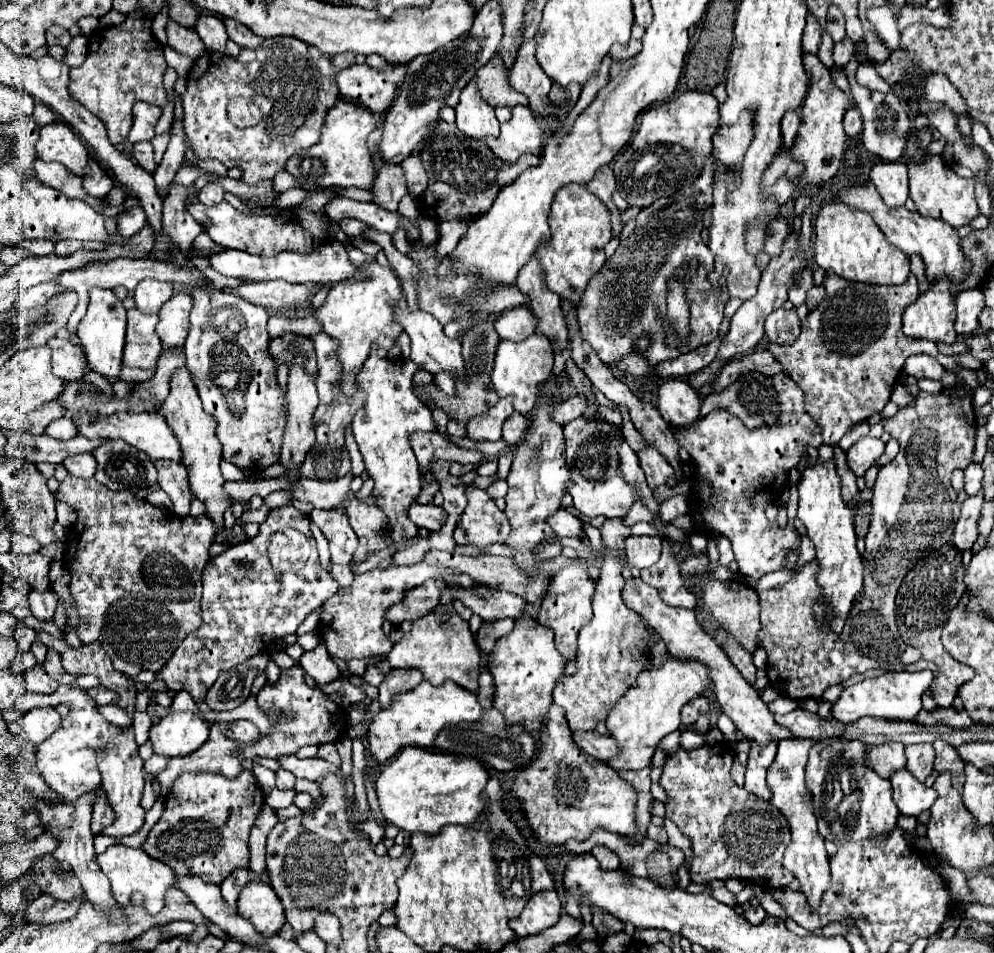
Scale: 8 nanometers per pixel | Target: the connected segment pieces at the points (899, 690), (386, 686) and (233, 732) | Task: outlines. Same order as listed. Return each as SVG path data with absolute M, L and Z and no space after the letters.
M930 670L922 672L888 672L878 678L862 680L842 692L838 702L832 706L832 718L852 724L864 716L882 718L882 720L914 720L914 716L922 710L920 696L930 688L934 674Z
M392 670L384 678L384 682L380 684L380 696L378 696L378 700L380 700L382 708L386 704L390 704L392 696L396 696L398 692L402 692L404 688L414 688L416 684L420 684L420 680L422 680L422 674L418 678L418 674L410 672L410 670Z
M234 720L226 728L226 736L230 736L230 740L238 744L250 744L260 740L260 730L250 720Z

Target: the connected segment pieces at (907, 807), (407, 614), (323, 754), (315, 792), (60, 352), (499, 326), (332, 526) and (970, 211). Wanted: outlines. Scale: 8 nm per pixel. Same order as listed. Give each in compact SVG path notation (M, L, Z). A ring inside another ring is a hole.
M906 768L892 772L890 782L894 788L894 802L904 816L918 816L920 812L928 810L936 800L934 788L924 786Z
M426 580L420 586L410 588L400 604L394 604L386 610L384 620L392 626L400 626L404 620L418 620L432 612L440 604L440 592L444 590L444 582Z
M322 744L322 746L320 746L320 750L318 750L318 758L324 758L324 760L328 760L328 762L336 764L336 766L340 766L340 764L342 764L342 760L340 760L338 750L336 750L336 746L334 746L334 744Z
M296 780L294 790L296 790L296 792L306 792L306 794L310 794L314 800L320 796L318 784L314 784L314 782L310 782L310 780Z
M52 338L48 342L52 348L52 364L54 364L54 376L58 376L64 382L74 382L84 378L90 372L86 352L78 346L74 346L70 340L58 340Z
M518 306L514 310L508 310L496 318L496 332L504 340L522 342L536 330L536 316L526 306Z
M342 506L332 510L320 510L314 508L310 512L310 520L322 530L330 544L330 556L336 564L350 564L356 548L358 548L358 536L352 530L348 522L348 514Z
M926 154L920 162L906 160L908 166L908 178L910 178L910 198L916 204L916 210L922 216L938 218L954 228L960 228L964 224L970 224L974 216L978 216L978 206L974 198L974 180L972 178L960 178L948 164L944 164L942 154Z

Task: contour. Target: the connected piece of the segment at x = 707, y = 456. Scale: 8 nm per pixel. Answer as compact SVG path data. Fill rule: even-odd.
M774 374L770 376L776 392L778 392L778 402L780 402L780 414L778 422L774 426L764 426L756 430L748 430L742 420L730 416L726 410L712 410L706 418L698 420L694 426L680 428L676 434L676 440L680 446L688 450L688 454L694 460L696 472L704 480L704 484L698 490L692 490L692 504L694 510L690 512L694 526L700 530L708 532L720 532L730 538L734 556L738 562L740 574L760 580L764 574L780 570L786 566L788 556L794 550L800 549L801 537L793 523L787 523L785 526L772 524L764 514L764 508L780 496L780 490L784 488L788 480L788 472L798 466L802 456L806 456L808 448L820 448L822 446L822 432L818 424L812 420L812 416L804 410L804 400L798 388L794 388L794 382L786 374Z

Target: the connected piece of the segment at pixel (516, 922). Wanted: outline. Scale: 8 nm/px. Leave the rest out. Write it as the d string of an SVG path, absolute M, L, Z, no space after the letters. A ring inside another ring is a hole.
M540 892L540 896L530 896L526 902L526 908L518 918L514 918L510 924L516 932L516 936L532 936L538 934L552 924L558 922L562 914L562 902L556 892Z

